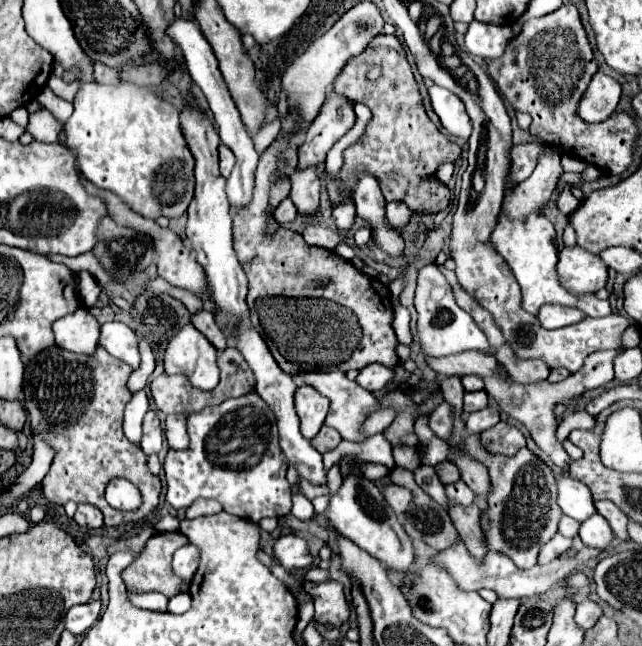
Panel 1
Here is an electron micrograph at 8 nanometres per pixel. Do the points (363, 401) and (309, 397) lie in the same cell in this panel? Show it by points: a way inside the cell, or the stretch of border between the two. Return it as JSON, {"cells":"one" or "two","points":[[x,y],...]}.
{"cells":"two","points":[[301,383],[312,386],[317,392],[320,392],[329,399],[330,406],[324,425]]}

